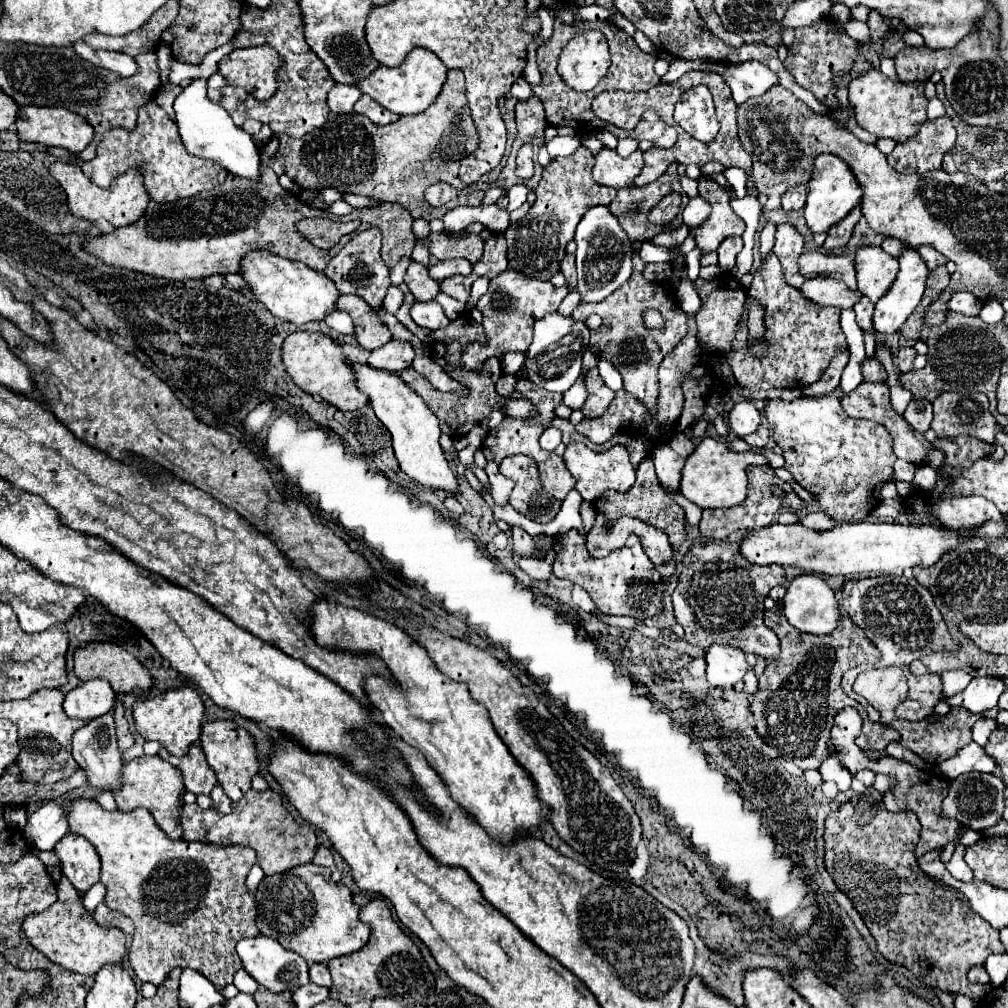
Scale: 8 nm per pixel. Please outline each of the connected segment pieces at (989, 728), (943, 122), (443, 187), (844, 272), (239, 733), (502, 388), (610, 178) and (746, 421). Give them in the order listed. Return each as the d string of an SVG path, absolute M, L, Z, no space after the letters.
M985 716L979 718L979 720L975 722L975 726L973 726L973 740L975 740L977 744L985 746L987 740L989 740L989 734L993 732L993 728L997 728L997 722L995 722L995 720L985 718Z
M949 116L929 120L911 138L895 146L887 162L901 174L939 170L941 158L956 142L957 132Z
M433 184L425 190L425 200L431 206L443 206L449 200L449 184Z
M803 252L797 258L797 266L803 278L829 276L845 282L851 290L855 290L855 264L853 256L827 256L821 252Z
M213 720L203 724L201 730L201 748L205 752L207 764L213 768L219 786L225 790L225 794L237 802L243 798L247 790L251 790L251 778L259 770L257 752L253 748L253 738L243 730L241 726L235 726L233 720Z
M503 374L501 378L499 378L499 382L497 382L497 392L501 394L501 396L507 396L507 394L511 394L513 392L513 388L515 388L515 382L517 382L517 378L515 376L511 376L511 374Z
M603 148L595 156L595 166L593 166L593 180L611 188L625 188L631 186L633 178L641 172L643 164L643 152L635 150L629 158L621 158L617 150Z
M749 400L737 402L727 414L727 426L739 438L755 432L759 424L761 424L761 414Z

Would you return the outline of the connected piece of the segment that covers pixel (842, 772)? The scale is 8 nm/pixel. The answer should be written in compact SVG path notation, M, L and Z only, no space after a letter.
M829 756L827 760L823 760L819 772L821 772L825 782L835 782L839 790L849 790L853 776L851 776L851 772L837 758Z

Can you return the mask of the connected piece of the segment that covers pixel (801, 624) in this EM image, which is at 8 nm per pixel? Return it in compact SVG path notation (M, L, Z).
M815 574L797 576L789 584L787 594L783 598L783 614L787 616L789 624L795 626L797 630L807 632L807 634L817 634L817 636L825 636L829 632L833 632L837 628L839 618L841 618L839 604L835 600L835 592L825 584L823 578L819 578Z

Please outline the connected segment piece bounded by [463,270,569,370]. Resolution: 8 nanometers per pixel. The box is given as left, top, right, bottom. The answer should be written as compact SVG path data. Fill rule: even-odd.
M505 270L491 278L489 290L479 298L477 308L483 314L483 328L487 340L483 342L487 348L479 350L481 344L471 344L463 350L463 362L471 370L479 370L481 364L491 358L491 356L501 356L511 350L521 350L527 352L529 340L533 338L533 324L535 320L541 320L543 316L555 312L561 304L561 300L567 296L569 288L567 286L553 286L551 282L541 282L535 278L521 276L517 270Z

